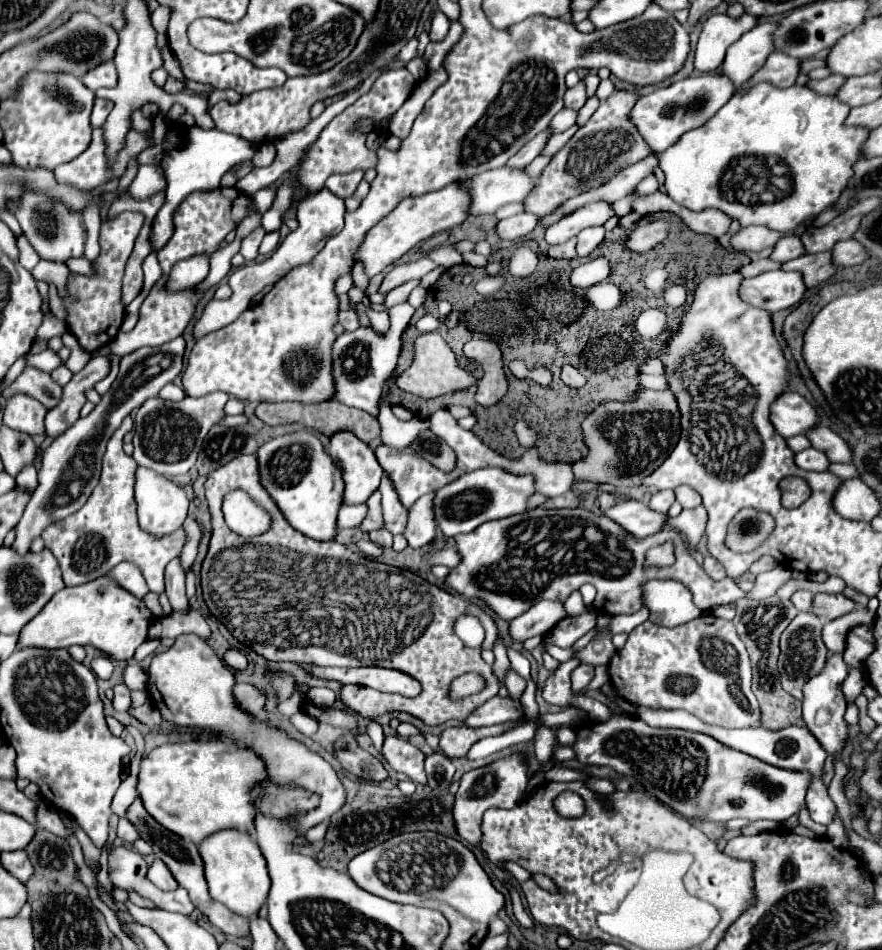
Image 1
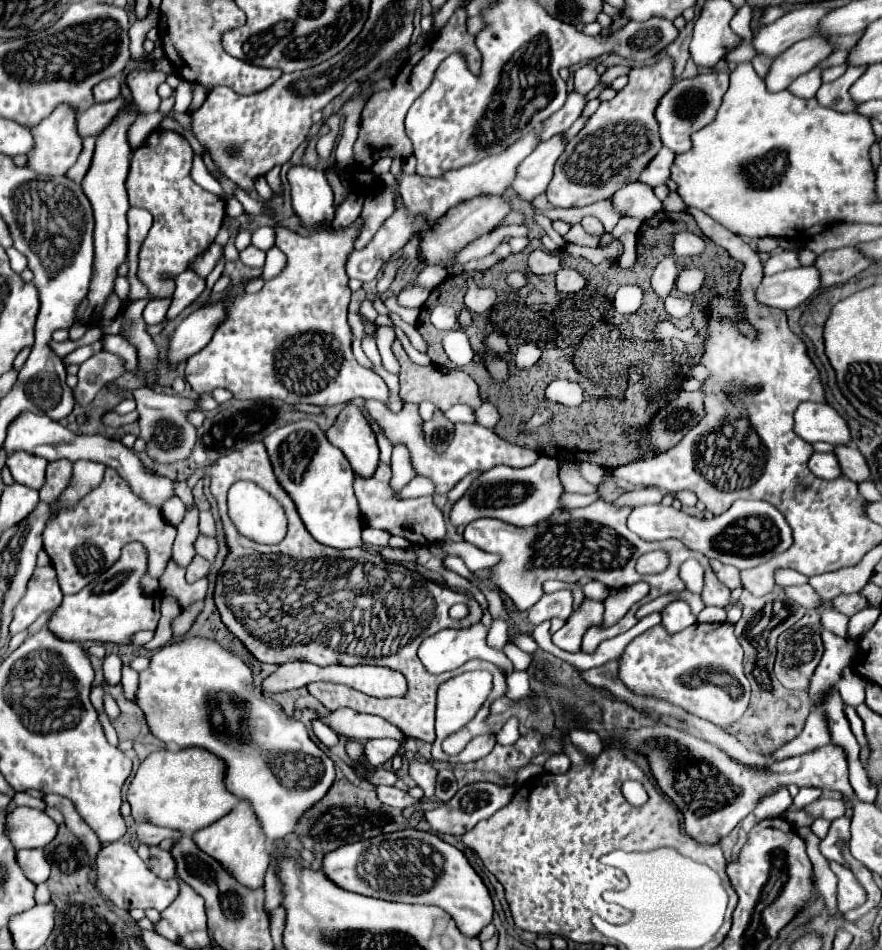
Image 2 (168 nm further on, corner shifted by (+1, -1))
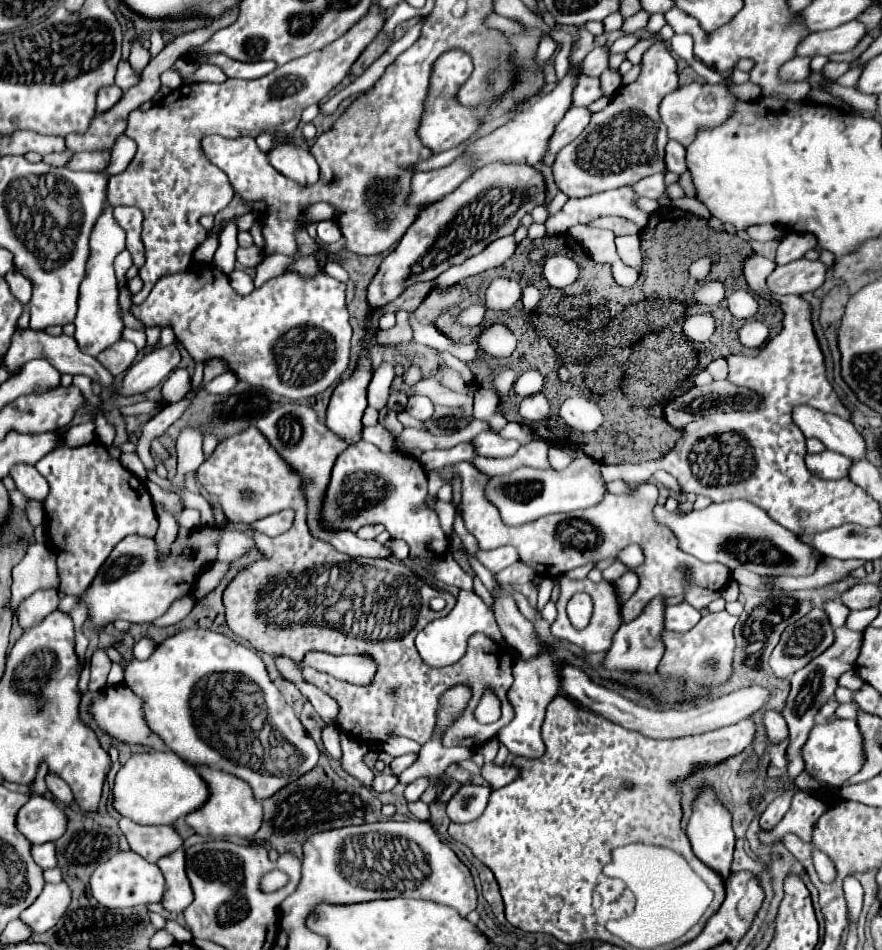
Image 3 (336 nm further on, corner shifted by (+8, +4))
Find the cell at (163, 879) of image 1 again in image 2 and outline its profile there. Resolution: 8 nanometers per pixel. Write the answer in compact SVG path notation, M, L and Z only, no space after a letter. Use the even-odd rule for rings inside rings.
M140 843L138 855L146 861L148 869L152 869L160 879L172 879L176 873L176 861L172 859L172 853L156 847Z

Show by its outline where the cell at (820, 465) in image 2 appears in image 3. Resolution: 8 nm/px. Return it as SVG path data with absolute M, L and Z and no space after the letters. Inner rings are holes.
M821 452L821 454L807 454L805 464L811 474L823 480L839 480L847 476L847 470L851 466L851 460L837 452Z

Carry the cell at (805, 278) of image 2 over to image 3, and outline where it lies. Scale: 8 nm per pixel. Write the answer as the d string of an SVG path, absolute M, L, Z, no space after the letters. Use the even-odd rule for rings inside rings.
M795 260L785 266L777 266L767 276L767 286L773 294L805 294L817 290L825 282L827 266L819 260Z

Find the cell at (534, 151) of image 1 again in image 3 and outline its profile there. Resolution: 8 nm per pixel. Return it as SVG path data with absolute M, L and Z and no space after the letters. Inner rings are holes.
M579 76L575 90L573 90L573 102L571 106L589 106L591 102L595 102L597 98L601 98L601 90L599 90L599 78L585 78Z

